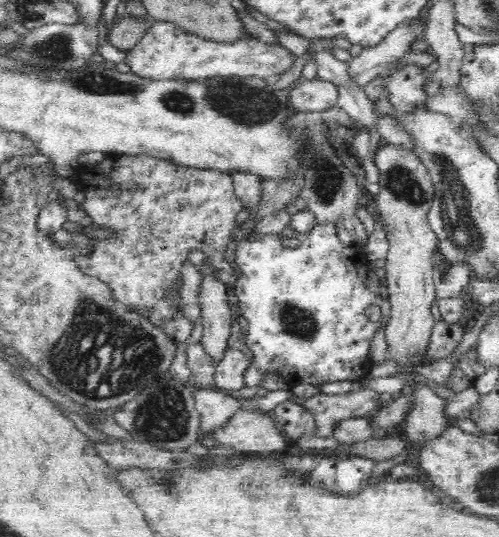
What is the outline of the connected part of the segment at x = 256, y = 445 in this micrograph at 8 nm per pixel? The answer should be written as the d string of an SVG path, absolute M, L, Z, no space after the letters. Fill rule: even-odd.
M241 407L225 428L211 432L209 435L217 445L250 454L283 452L288 445L288 439L281 430L278 430L272 414Z

